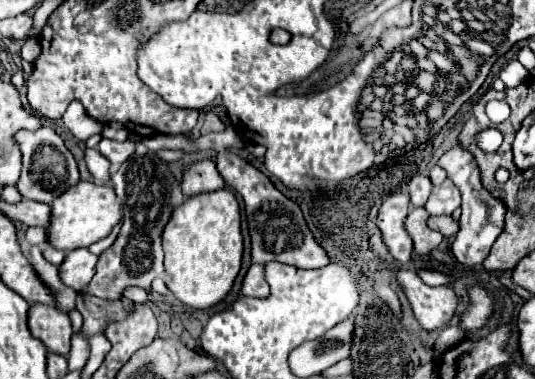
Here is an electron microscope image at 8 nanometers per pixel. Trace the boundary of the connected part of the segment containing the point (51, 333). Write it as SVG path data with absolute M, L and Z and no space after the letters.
M32 304L28 312L30 332L44 342L44 346L54 352L66 356L70 352L70 336L72 324L66 312L60 312L54 306Z

